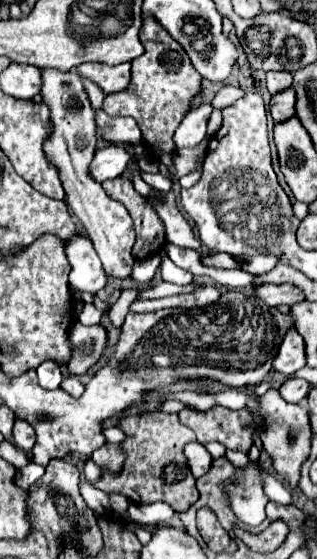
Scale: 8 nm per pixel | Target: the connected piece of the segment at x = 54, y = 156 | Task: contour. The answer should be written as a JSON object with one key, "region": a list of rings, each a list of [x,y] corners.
{"region":[[[43,69],[41,95],[43,101],[51,107],[51,123],[53,123],[53,133],[47,139],[43,151],[47,153],[47,157],[51,157],[51,163],[59,169],[59,177],[67,195],[67,205],[71,213],[87,229],[87,235],[93,241],[93,247],[101,257],[107,275],[125,279],[127,273],[131,273],[131,265],[135,263],[131,255],[131,247],[135,243],[133,219],[119,201],[107,197],[107,193],[103,193],[103,187],[91,181],[91,177],[87,177],[87,165],[91,163],[97,143],[97,125],[95,125],[95,111],[83,89],[83,79],[75,71],[61,73],[57,69]]]}

